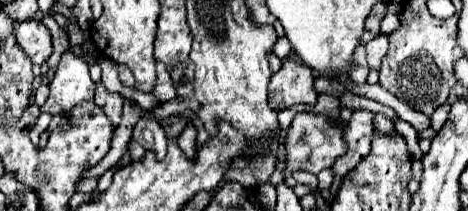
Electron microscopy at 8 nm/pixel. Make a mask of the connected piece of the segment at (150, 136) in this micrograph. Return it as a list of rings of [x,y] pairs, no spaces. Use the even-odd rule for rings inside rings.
[[[141,118],[133,130],[133,140],[139,142],[145,150],[153,152],[157,160],[163,160],[167,154],[167,134],[165,130],[159,126],[157,120],[145,120]]]

